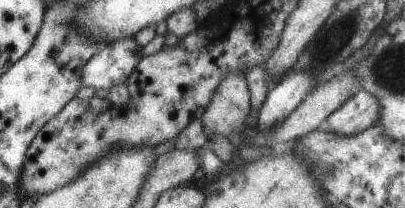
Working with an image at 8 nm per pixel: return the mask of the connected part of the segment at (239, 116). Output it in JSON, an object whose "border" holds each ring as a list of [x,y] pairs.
{"border":[[[227,74],[213,90],[199,119],[206,137],[227,137],[243,131],[244,121],[250,113],[249,91],[243,74]]]}

